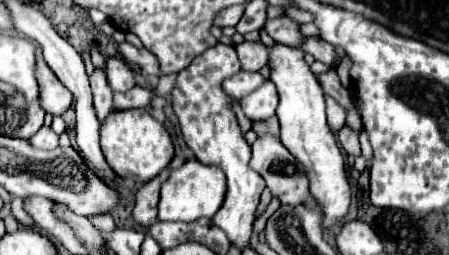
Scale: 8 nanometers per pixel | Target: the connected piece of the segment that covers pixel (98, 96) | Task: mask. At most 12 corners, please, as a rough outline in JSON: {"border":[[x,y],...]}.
{"border":[[105,71],[89,75],[99,121],[111,113],[113,91]]}

